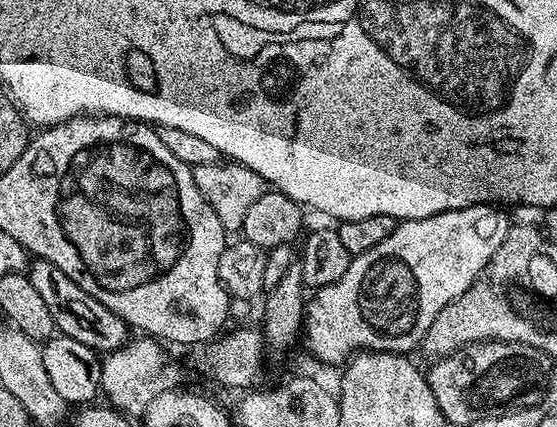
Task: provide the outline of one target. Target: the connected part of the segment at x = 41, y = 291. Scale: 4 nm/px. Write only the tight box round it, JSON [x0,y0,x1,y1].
[27,258,130,354]

